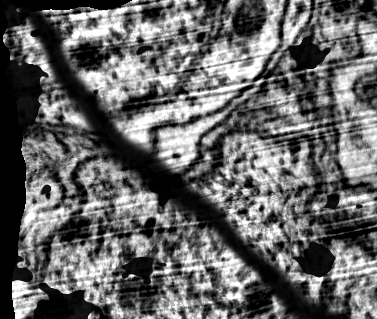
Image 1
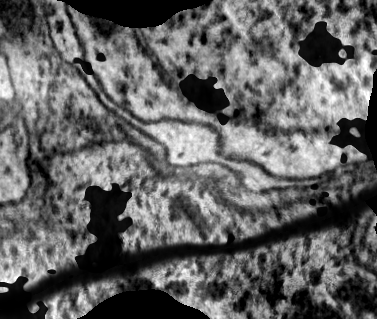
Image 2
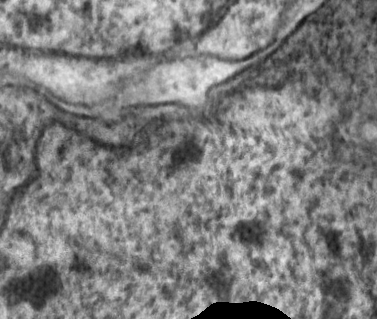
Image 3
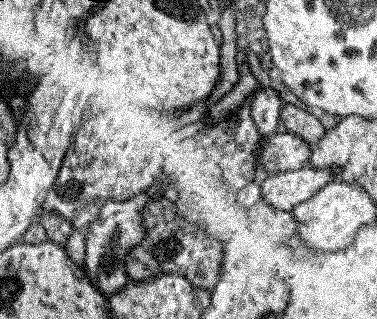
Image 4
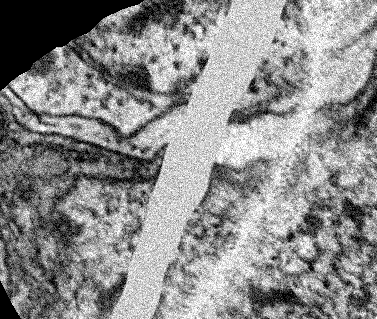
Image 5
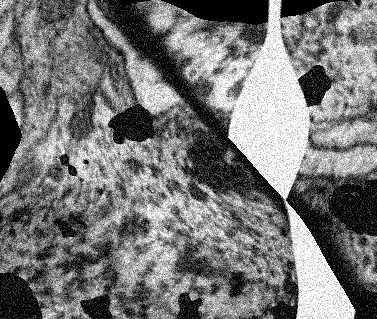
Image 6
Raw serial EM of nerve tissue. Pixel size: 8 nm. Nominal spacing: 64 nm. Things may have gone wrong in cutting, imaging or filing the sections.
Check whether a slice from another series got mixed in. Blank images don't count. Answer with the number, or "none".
4

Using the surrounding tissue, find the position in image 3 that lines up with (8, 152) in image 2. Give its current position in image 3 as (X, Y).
(370, 101)

